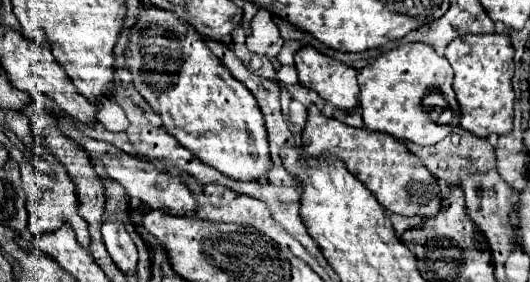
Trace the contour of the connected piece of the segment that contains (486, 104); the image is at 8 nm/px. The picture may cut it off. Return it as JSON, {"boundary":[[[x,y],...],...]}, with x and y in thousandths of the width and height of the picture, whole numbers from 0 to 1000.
{"boundary":[[[879,121],[845,156],[842,191],[857,241],[857,326],[868,369],[868,447],[894,482],[917,489],[921,475],[958,475],[966,461],[966,262],[970,262],[970,170],[958,121]]]}

